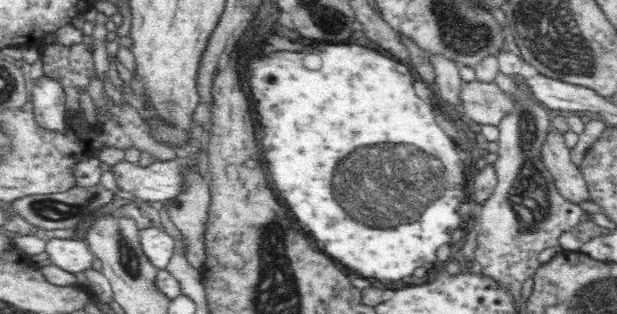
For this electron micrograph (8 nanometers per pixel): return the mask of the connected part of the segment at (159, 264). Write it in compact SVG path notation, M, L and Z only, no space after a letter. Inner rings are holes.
M157 228L143 229L140 234L144 254L157 269L165 269L174 254L175 242L164 230Z

